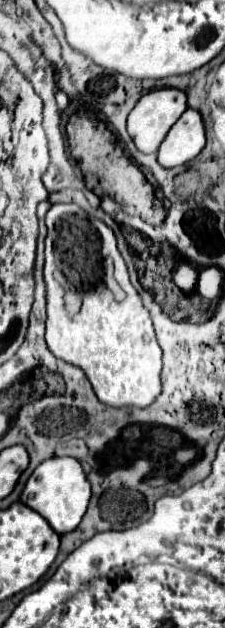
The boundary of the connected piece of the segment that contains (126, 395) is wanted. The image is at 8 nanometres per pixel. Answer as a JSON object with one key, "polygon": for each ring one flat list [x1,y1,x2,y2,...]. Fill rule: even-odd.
{"polygon":[[52,204,46,214,46,262,44,262,44,284,46,284,46,344,48,350,84,370,100,402,110,406,150,406,160,394,160,372,162,372,162,350,156,342,154,326,142,298,128,280,124,258,116,246,116,236,102,220,88,216,78,204]]}

